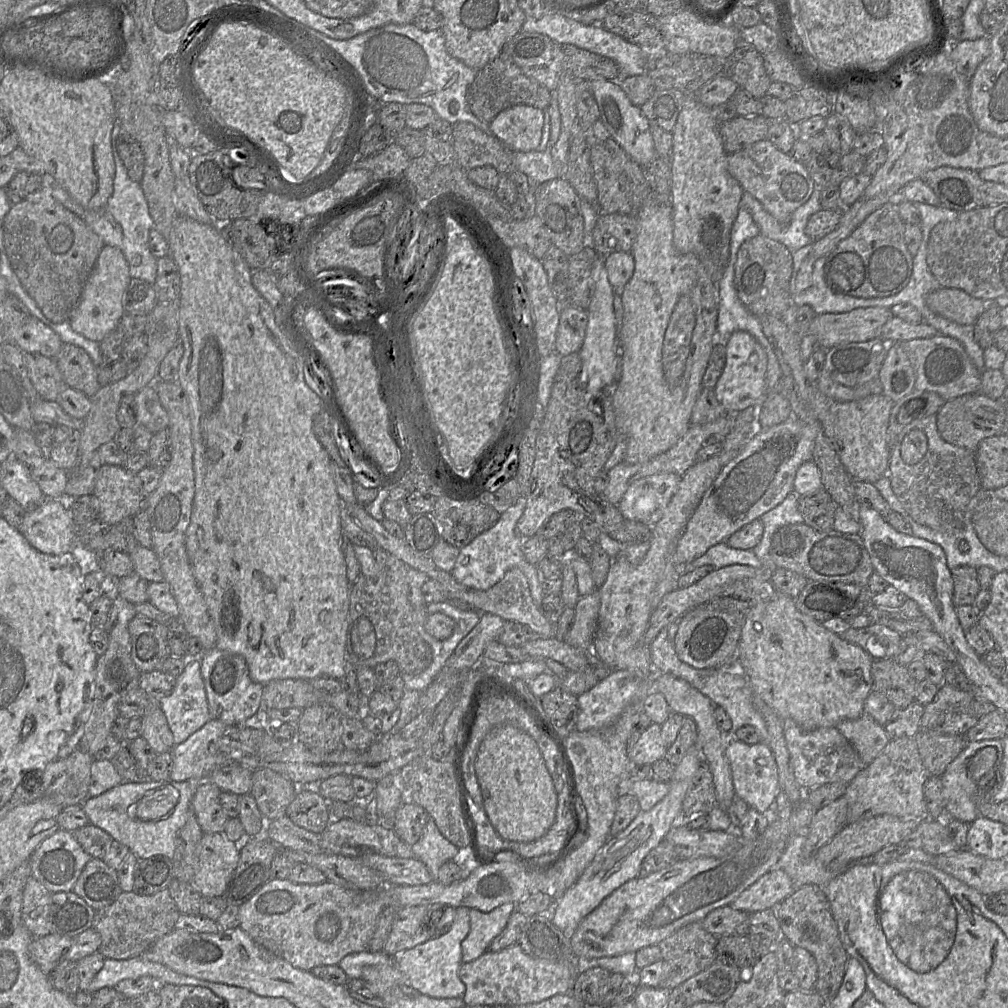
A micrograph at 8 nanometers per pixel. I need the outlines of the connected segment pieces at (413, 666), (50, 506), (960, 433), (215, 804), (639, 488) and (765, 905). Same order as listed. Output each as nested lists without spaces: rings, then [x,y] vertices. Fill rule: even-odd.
[[[377,549],[373,553],[378,565],[377,576],[366,577],[360,573],[350,589],[346,651],[355,667],[374,668],[393,660],[398,664],[401,674],[417,675],[427,669],[433,660],[430,645],[419,635],[419,626],[424,626],[428,616],[427,607],[414,608],[410,603],[408,565],[384,549]]]
[[[78,497],[46,498],[35,510],[26,511],[17,530],[39,552],[61,555],[76,544],[76,527],[70,514],[70,502]]]
[[[982,393],[965,394],[946,401],[936,415],[937,429],[945,441],[975,452],[983,439],[1001,433],[1006,420],[1006,406],[1001,400]]]
[[[209,780],[195,786],[191,801],[191,810],[195,814],[203,833],[221,833],[225,831],[230,819],[220,804],[221,789]]]
[[[660,473],[635,480],[626,490],[617,507],[629,520],[655,525],[675,493],[681,476]]]
[[[773,868],[744,890],[729,906],[748,914],[775,909],[796,889],[785,871]]]

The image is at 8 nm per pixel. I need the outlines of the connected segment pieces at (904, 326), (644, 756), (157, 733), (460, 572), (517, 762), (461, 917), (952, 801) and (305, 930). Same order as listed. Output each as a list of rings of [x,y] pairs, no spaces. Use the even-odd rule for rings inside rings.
[[[892,316],[881,328],[880,339],[887,343],[908,341],[916,338],[930,338],[939,334],[931,325],[921,322],[911,324],[905,320]]]
[[[651,725],[641,734],[637,743],[628,752],[632,765],[652,765],[665,757],[668,746],[661,736],[661,725]]]
[[[160,708],[143,716],[142,734],[151,748],[159,755],[171,751],[174,747],[174,737],[169,728],[167,719]]]
[[[519,496],[514,505],[500,514],[497,522],[489,529],[479,534],[468,545],[460,549],[451,575],[462,585],[485,591],[497,584],[512,568],[520,569],[526,576],[530,594],[534,604],[540,609],[543,600],[542,582],[546,579],[537,566],[530,564],[522,552],[523,539],[516,529],[516,524],[522,516],[526,506],[525,496]]]
[[[512,725],[492,728],[482,741],[475,761],[484,809],[504,839],[532,842],[544,836],[556,817],[558,794],[536,741]]]
[[[456,908],[454,921],[445,934],[392,957],[404,982],[418,993],[433,998],[462,998],[465,994],[465,985],[459,978],[459,968],[463,964],[461,943],[470,931],[469,913],[470,908]]]
[[[1002,739],[981,740],[967,742],[966,747],[947,767],[945,772],[940,776],[945,799],[945,820],[955,819],[967,824],[974,822],[979,816],[976,800],[992,800],[993,796],[998,793],[1002,785],[1002,760],[1004,748]],[[992,747],[996,750],[996,762],[991,770],[982,778],[974,781],[970,776],[969,763],[972,757],[981,749]]]
[[[274,879],[265,884],[251,899],[239,906],[239,919],[240,928],[244,930],[257,944],[281,957],[293,967],[304,971],[311,971],[317,966],[338,965],[345,956],[352,953],[366,951],[375,932],[378,917],[385,908],[386,907],[382,900],[378,898],[377,890],[355,891],[344,888],[330,881],[312,885],[293,883],[288,879]]]

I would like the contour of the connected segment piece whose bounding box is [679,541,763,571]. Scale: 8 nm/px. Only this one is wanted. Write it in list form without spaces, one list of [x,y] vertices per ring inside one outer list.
[[[725,541],[712,546],[703,556],[692,563],[679,567],[681,571],[691,571],[704,565],[713,566],[715,569],[731,565],[747,565],[753,568],[761,568],[763,566],[752,550],[731,548]]]

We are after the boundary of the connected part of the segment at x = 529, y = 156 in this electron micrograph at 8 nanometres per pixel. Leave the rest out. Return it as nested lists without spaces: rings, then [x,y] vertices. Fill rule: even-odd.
[[[547,109],[543,111],[544,126],[537,149],[530,152],[512,152],[512,170],[524,173],[536,185],[559,177],[552,160],[551,149],[548,149],[551,135],[550,116]]]

